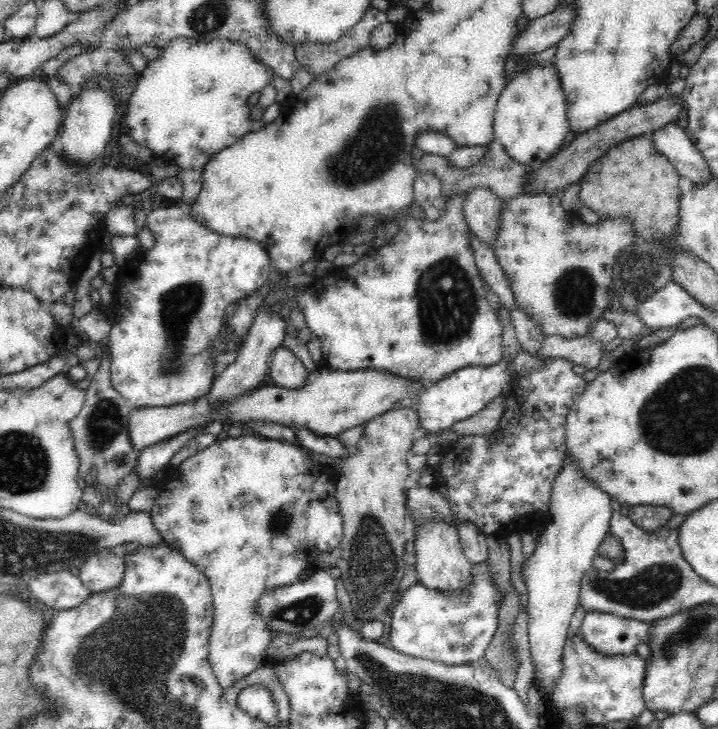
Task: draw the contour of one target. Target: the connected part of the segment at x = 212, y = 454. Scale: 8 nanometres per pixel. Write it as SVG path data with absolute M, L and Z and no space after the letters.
M254 434L241 435L239 438L227 437L225 440L215 441L208 448L204 448L201 452L184 460L181 465L167 470L165 476L168 482L164 482L164 486L160 486L160 494L157 494L153 507L149 512L153 525L163 540L168 545L176 548L208 579L215 612L209 640L209 661L220 687L225 692L236 680L240 680L246 674L256 670L264 658L268 656L266 649L272 642L271 628L260 616L259 608L257 608L259 598L267 590L294 584L299 580L302 572L314 570L318 557L322 554L332 554L340 546L344 534L344 521L336 497L336 492L338 492L337 469L328 464L314 462L312 457L310 452L302 450L293 442L284 442L283 440L281 442L271 442L270 440L259 439Z

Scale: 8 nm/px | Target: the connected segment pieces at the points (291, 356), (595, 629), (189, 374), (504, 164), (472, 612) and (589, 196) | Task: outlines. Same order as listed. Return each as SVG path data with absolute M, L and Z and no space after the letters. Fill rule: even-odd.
M280 346L271 354L268 383L284 389L301 389L308 375L302 361L289 349Z
M586 610L579 631L595 652L632 654L636 653L636 644L648 641L649 629L647 622Z
M181 204L172 207L162 207L148 214L147 228L149 234L154 234L156 246L150 252L144 252L136 262L126 264L128 270L120 267L114 283L114 299L112 301L112 324L109 331L109 353L111 354L111 381L117 393L124 397L132 406L132 409L148 409L149 407L176 406L180 403L189 403L197 398L206 397L213 387L216 378L216 359L212 356L211 349L215 347L217 334L220 334L220 325L224 320L224 312L228 304L235 303L239 298L247 298L249 294L258 290L265 282L272 278L273 268L271 266L268 251L262 244L254 239L244 237L226 237L200 225L190 214L186 206Z
M496 139L487 144L486 152L482 154L480 162L470 168L456 169L446 163L446 157L425 154L421 159L414 160L412 169L417 172L432 171L441 180L445 198L456 194L456 192L470 191L476 187L488 187L488 189L503 200L509 200L518 195L522 195L524 176L530 172L528 167L520 163L515 163Z
M488 564L474 565L472 574L471 589L464 594L464 598L448 597L448 594L440 593L436 589L430 589L423 584L415 583L401 594L398 603L392 608L390 618L389 641L392 648L407 655L408 657L436 660L444 665L466 664L470 660L484 657L486 646L490 644L497 630L499 622L498 604L500 594L490 582L488 576Z
M647 133L610 148L589 166L588 172L580 180L581 204L594 211L600 219L629 220L636 239L640 238L646 242L668 242L676 224L679 223L679 177L672 163L654 149L652 135Z

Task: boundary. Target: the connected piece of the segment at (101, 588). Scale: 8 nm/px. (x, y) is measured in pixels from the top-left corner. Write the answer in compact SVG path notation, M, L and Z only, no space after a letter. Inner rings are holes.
M103 549L92 554L75 572L88 591L99 594L117 586L122 580L124 565L123 558L118 558L110 549Z

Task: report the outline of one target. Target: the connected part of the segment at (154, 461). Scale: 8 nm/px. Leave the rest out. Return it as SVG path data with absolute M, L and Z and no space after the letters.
M209 421L196 429L191 429L187 432L178 434L160 444L156 444L156 446L153 446L152 448L147 448L142 451L137 462L137 467L135 467L138 477L140 477L140 479L152 478L152 476L156 476L162 468L167 468L174 455L183 447L187 446L187 443L191 439L204 433L208 425L213 422L215 421Z

